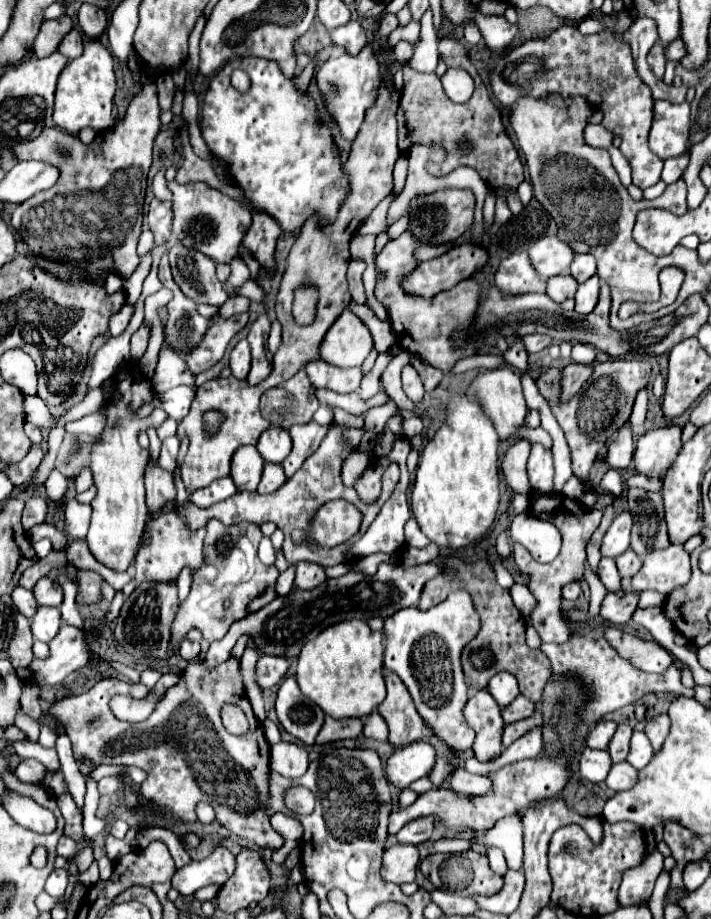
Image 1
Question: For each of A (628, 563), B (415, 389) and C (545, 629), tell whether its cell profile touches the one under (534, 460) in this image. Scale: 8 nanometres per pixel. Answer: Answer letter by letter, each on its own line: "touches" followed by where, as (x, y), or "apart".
A: apart
B: apart
C: touches (542, 491)

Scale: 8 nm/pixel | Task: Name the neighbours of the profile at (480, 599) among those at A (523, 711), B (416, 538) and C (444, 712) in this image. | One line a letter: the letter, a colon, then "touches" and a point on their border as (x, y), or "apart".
A: touches (527, 698)
B: apart
C: touches (472, 639)

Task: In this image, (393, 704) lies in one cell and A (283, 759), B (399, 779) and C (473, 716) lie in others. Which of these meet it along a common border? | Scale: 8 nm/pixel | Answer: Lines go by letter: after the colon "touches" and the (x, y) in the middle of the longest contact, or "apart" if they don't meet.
A: apart
B: touches (412, 742)
C: apart

